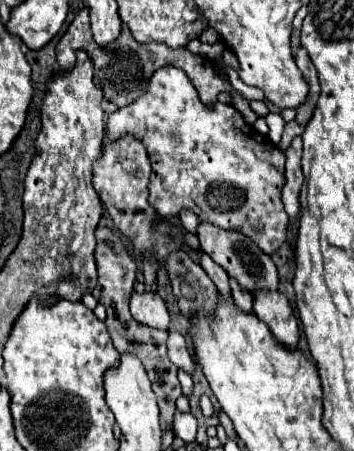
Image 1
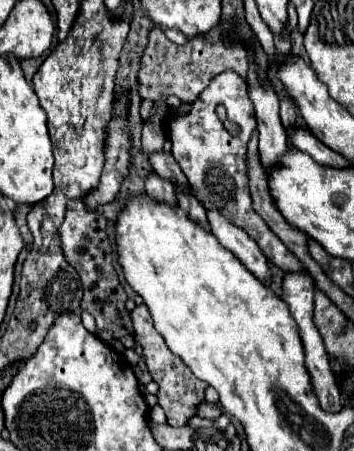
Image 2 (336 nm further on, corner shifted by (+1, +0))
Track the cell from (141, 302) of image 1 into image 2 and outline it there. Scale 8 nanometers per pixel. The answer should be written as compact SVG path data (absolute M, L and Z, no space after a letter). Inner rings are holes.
M139 305L135 307L131 313L131 321L133 321L133 331L135 331L135 341L137 345L143 347L143 361L147 365L147 371L149 375L153 377L153 381L159 385L159 391L157 391L157 403L159 407L163 407L165 415L167 415L167 423L171 427L183 427L189 423L189 419L193 415L197 415L197 407L203 403L205 399L205 389L207 389L207 383L199 381L191 371L189 367L179 359L175 357L163 337L155 331L153 327L153 319L151 319L151 313L145 305Z

